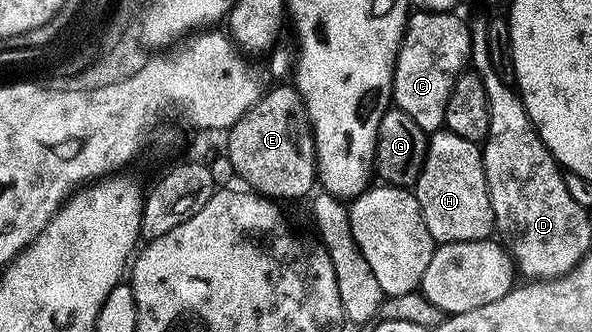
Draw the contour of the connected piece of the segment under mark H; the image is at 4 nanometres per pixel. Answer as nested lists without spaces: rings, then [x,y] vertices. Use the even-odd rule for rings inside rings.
[[[449,129],[430,135],[425,164],[413,187],[425,224],[436,243],[482,242],[495,230],[493,204],[489,200],[483,151],[478,145]]]

